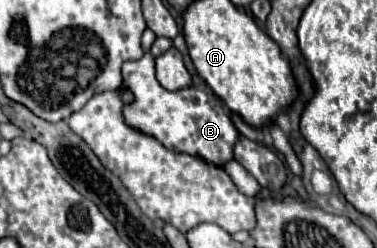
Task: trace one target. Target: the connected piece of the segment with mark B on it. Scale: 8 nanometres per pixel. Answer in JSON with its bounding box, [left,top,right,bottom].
[123,51,241,167]

